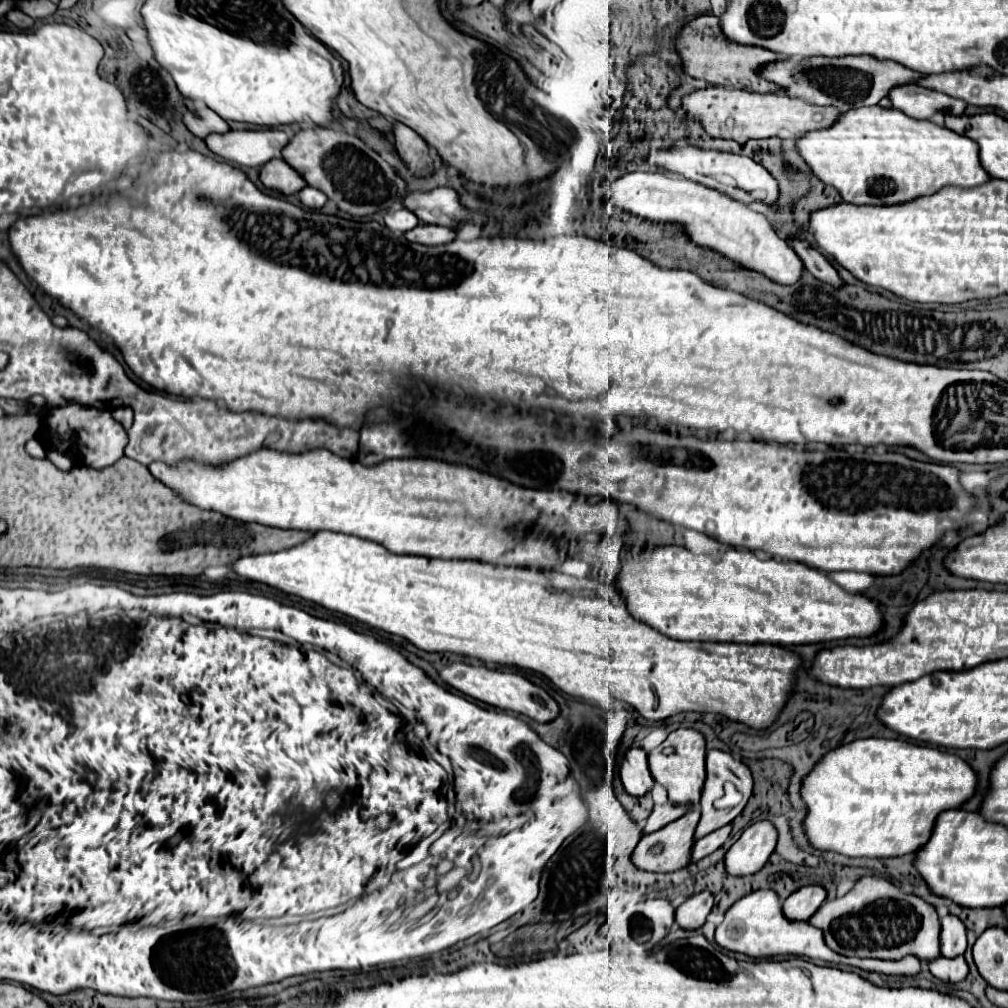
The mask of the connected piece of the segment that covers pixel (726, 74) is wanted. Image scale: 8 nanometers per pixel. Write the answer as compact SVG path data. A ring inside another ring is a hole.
M702 15L702 25L700 25L702 41L700 43L698 41L690 43L690 37L694 39L692 33L694 33L694 27L688 27L688 39L682 37L682 41L676 43L678 55L684 59L682 69L686 75L690 75L694 79L704 79L712 85L722 85L722 87L736 87L736 89L760 91L760 93L780 91L756 75L756 71L762 65L766 65L766 61L776 61L776 59L780 59L780 55L770 53L768 49L762 49L762 47L746 47L746 45L736 45L736 43L726 41L726 37L722 37L718 17L714 17L714 15Z

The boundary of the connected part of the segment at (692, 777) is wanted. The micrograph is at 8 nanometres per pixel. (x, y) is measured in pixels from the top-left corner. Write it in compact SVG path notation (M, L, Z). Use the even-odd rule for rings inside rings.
M682 727L672 731L660 747L656 747L654 751L648 753L648 763L650 763L650 773L652 773L654 781L666 787L670 803L692 805L692 807L700 805L702 787L704 787L704 781L706 781L706 767L704 767L706 765L706 743L704 743L704 737L702 737L700 731L682 729ZM666 745L672 745L676 749L676 753L664 755L662 749Z

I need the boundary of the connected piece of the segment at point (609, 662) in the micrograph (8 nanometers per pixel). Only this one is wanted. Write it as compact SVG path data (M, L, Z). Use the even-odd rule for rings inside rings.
M316 531L310 539L276 553L248 555L230 563L230 571L350 615L374 629L400 635L422 651L450 651L486 663L528 667L546 675L572 697L594 699L594 685L604 685L614 699L626 701L642 717L658 721L682 711L722 713L734 721L764 729L774 723L792 689L798 655L768 643L710 643L666 637L628 615L620 593L594 579L576 579L558 571L494 565L476 559L430 559L396 555L374 541Z

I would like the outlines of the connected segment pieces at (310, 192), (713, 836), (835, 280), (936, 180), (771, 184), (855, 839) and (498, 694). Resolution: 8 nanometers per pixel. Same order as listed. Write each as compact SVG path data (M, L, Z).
M304 187L304 189L298 193L298 197L300 197L302 205L306 205L306 207L310 207L310 209L322 209L324 203L328 201L326 195L324 195L322 191L314 189L314 187Z
M724 825L722 829L718 829L718 831L702 837L702 839L698 839L692 845L692 861L700 861L702 857L706 857L706 855L714 853L718 847L722 847L724 841L728 839L730 831L732 831L732 825Z
M792 241L794 243L794 251L800 255L800 259L804 261L806 269L818 279L818 281L824 281L832 287L842 287L844 281L842 277L838 275L838 271L824 259L824 255L816 249L812 249L806 241Z
M856 107L842 113L830 127L820 131L808 131L796 139L796 151L806 161L814 177L822 183L832 185L840 191L842 199L848 203L868 203L868 205L894 205L896 201L906 201L910 197L936 193L944 185L974 187L990 179L980 165L978 145L966 137L958 135L944 125L928 119L914 119L904 115L894 107Z
M672 145L668 149L654 149L646 155L646 161L652 163L654 167L666 169L670 173L676 173L684 179L696 181L700 185L706 185L710 189L716 189L732 199L752 203L752 201L762 201L762 203L774 203L778 197L778 183L776 179L754 159L744 157L744 155L734 155L734 153L724 153L724 151L714 151L714 149L700 149L694 145Z
M856 739L852 743L838 745L836 749L828 751L826 755L822 755L814 763L814 767L810 769L810 773L802 779L800 797L802 797L802 801L806 805L804 833L806 833L806 837L808 837L808 841L810 841L810 845L814 849L834 851L834 853L848 855L848 857L900 857L900 855L906 855L906 853L914 853L916 849L922 847L922 843L928 841L928 837L932 833L932 825L934 825L936 815L942 813L942 811L946 811L946 809L960 807L960 803L964 803L968 797L972 797L976 783L978 783L976 773L958 755L944 753L944 751L940 751L936 747L928 747L928 745L914 745L914 743L908 743L904 739Z
M454 661L446 667L442 667L438 671L438 675L444 683L448 683L450 687L458 689L460 693L464 693L476 701L488 703L488 705L504 709L504 711L516 711L516 713L526 715L526 717L540 721L540 723L548 723L560 713L558 703L542 687L536 687L534 683L530 683L528 679L524 679L522 675L516 675L516 673L496 671L496 669L488 669L488 667L478 667L478 665Z

